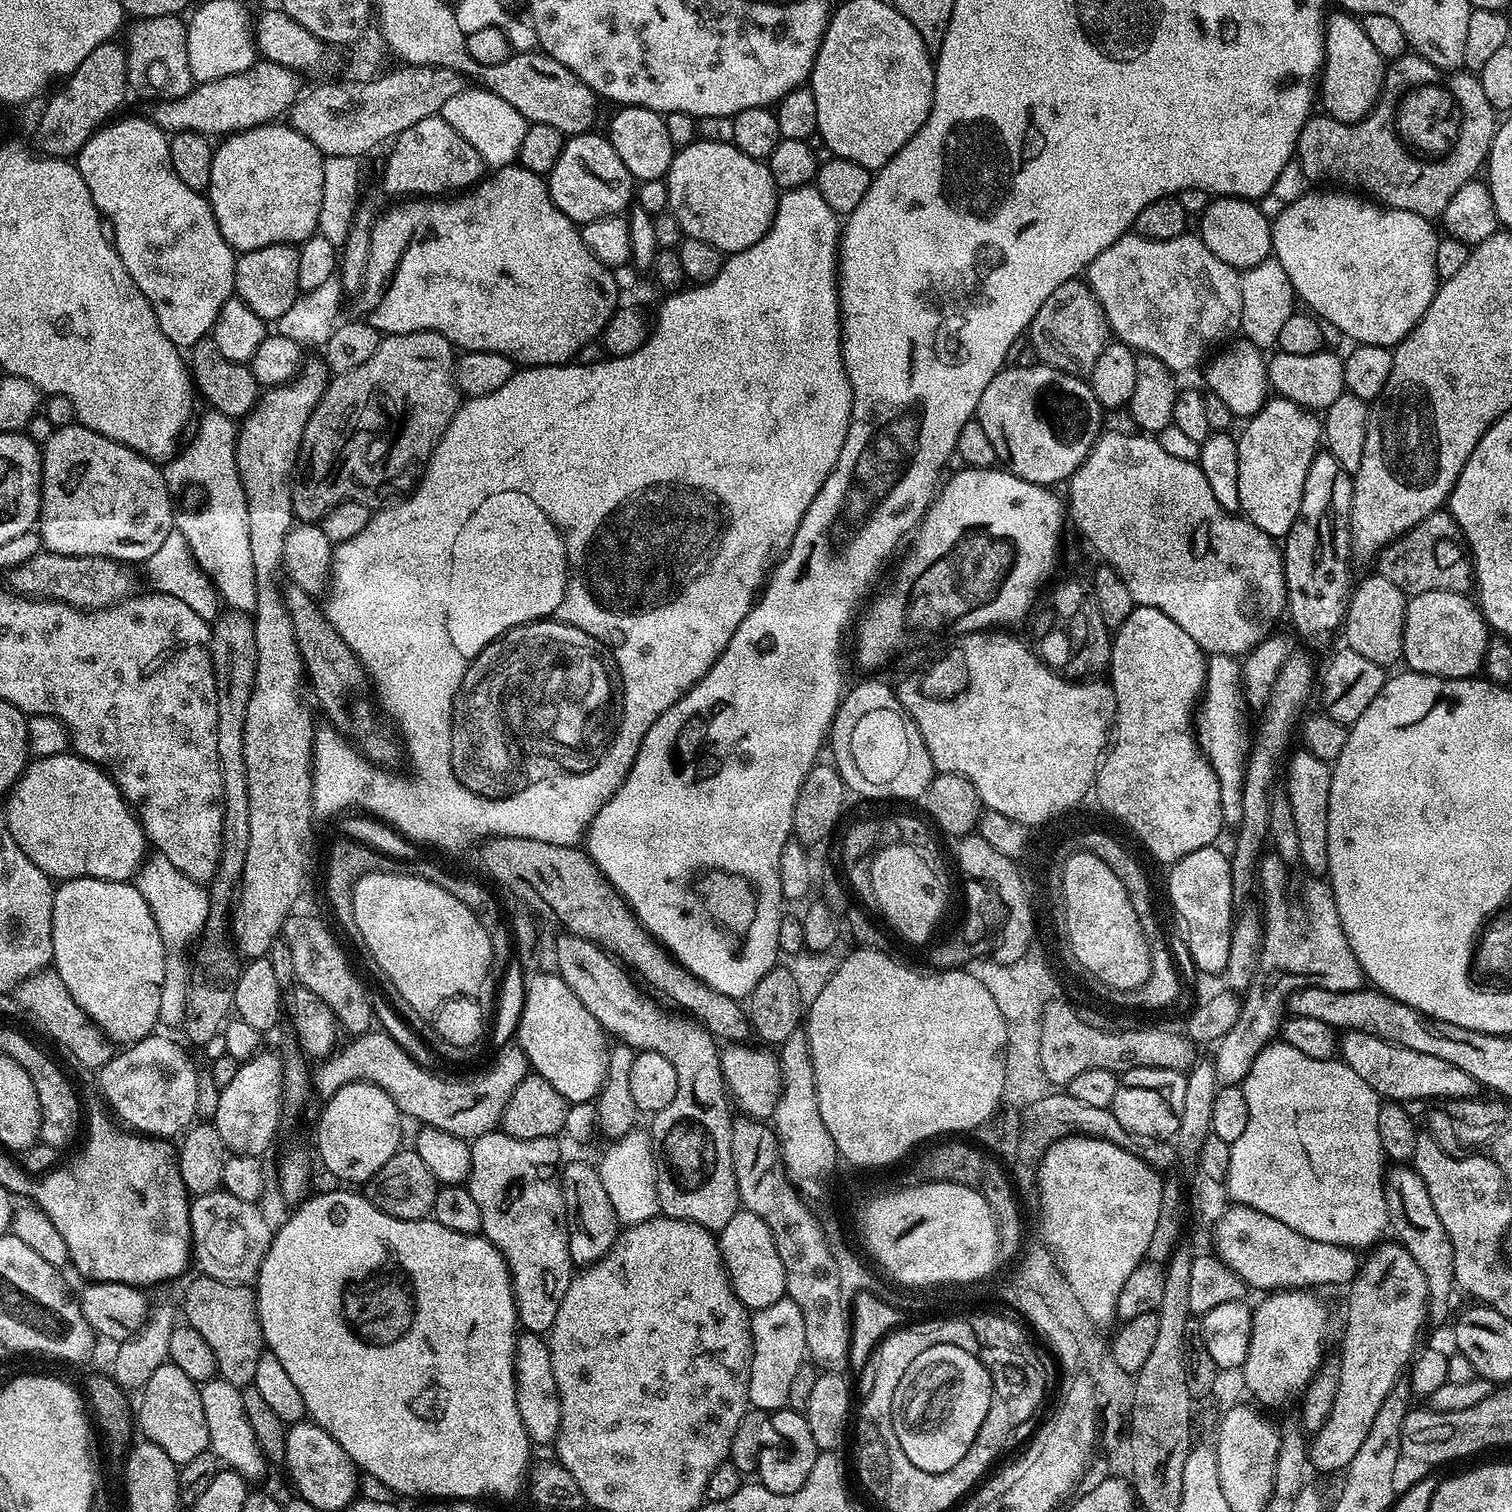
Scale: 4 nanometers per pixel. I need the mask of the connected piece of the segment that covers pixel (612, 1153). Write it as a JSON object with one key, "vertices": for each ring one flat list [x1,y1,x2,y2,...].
{"vertices":[[631,1130,619,1139,613,1139,605,1150,604,1157,598,1160,602,1186,610,1197,610,1206,614,1206,614,1214,621,1225,641,1224,652,1220,660,1212,660,1199,656,1185,656,1159,652,1153,652,1137,647,1131]]}

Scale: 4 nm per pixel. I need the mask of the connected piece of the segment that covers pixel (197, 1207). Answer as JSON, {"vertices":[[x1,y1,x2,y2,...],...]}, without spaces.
{"vertices":[[223,1190,195,1197,191,1206,190,1226,195,1267,197,1264,203,1275,222,1282,248,1284,255,1281,274,1235,273,1225,268,1225,259,1207,242,1202,242,1198,234,1198,234,1194]]}

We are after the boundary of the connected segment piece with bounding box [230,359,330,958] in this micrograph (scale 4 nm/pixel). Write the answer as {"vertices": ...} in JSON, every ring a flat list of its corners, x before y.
{"vertices":[[318,359,312,360,300,368,298,375,287,386,272,386,267,389,257,399,253,405,251,412,243,417,242,423,239,425,236,434,236,465,238,466,238,474,242,482,242,490,246,494,246,502,248,503,248,525,250,526,250,554,254,558,254,578,256,579,256,611,254,613,254,621,257,638,257,666,256,677,254,678,252,693,249,696,249,705,246,706,245,726,244,726,244,745,242,746,242,754,245,755,246,778,248,779,248,796,249,796,249,814,250,814,250,842,247,847,246,862,244,870,244,879,240,882,238,903,234,908,234,915,231,917,231,931,234,933,235,943,238,945,239,951,248,958,264,958,269,955,272,941,277,939,283,933,284,923,288,917,293,915,296,904,296,899,304,892,304,887,308,884,308,875,312,872,312,816,314,817,314,809,312,806,312,741,314,739,314,723,312,724,312,716,308,713,308,708,304,705,304,700,300,697,300,679,305,679,305,666,303,658,300,656,298,642,294,634,294,626,291,624,291,618,288,616,286,606,283,604,283,594,278,587,278,577,282,570,282,546,285,542,285,536,288,529,294,523,294,513,292,510,292,485,294,483,294,473,298,468,300,458,300,443,302,442,302,434,306,430,306,422,310,418,310,414,318,406,320,399,324,397,324,389,328,387,330,372,327,367]]}

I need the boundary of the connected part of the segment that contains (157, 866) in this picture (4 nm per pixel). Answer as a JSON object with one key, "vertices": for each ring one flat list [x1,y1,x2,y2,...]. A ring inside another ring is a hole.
{"vertices":[[159,854,149,855,140,865,134,883,150,906,150,914,158,926,158,934,169,953,182,951,204,931,208,912,207,891,197,881,184,874,178,866,170,863,166,857]]}

